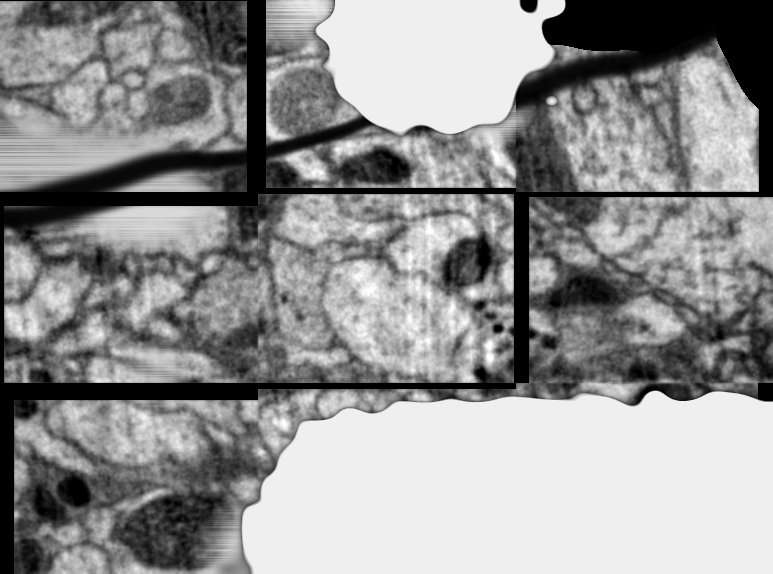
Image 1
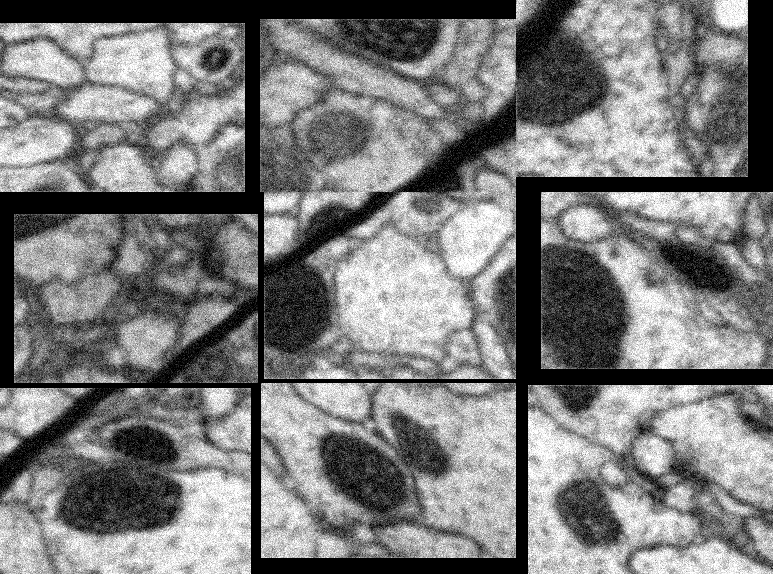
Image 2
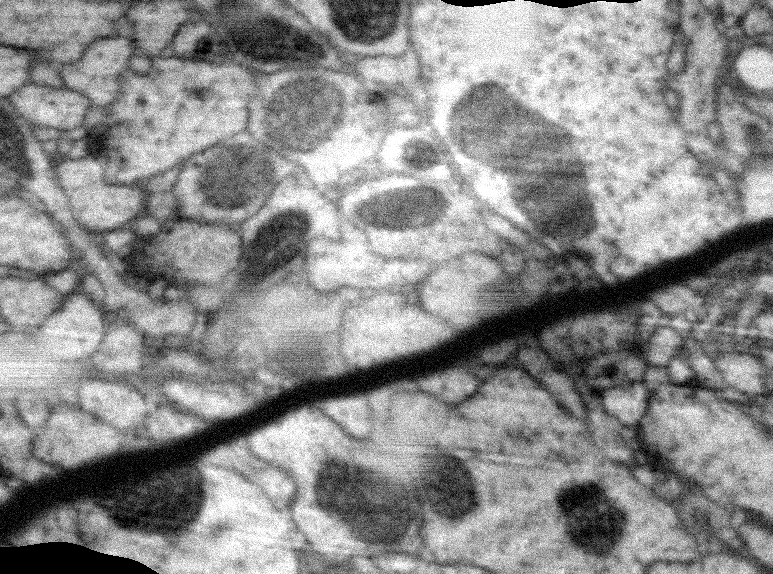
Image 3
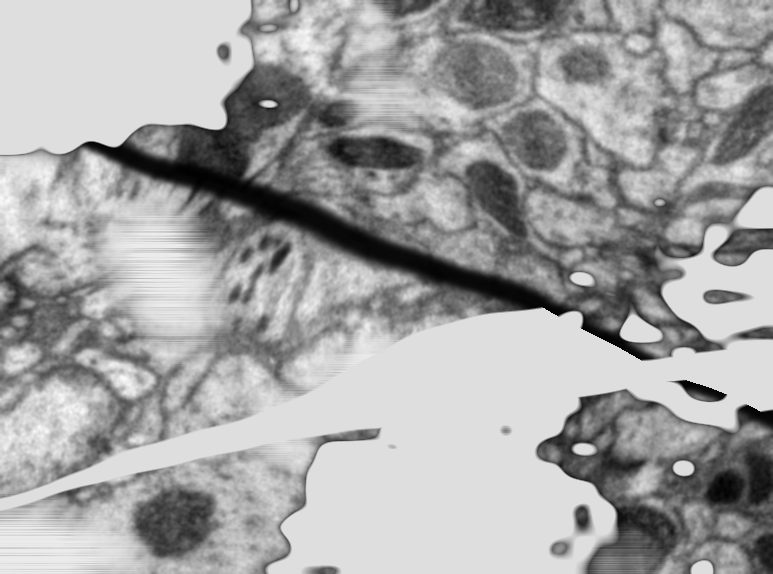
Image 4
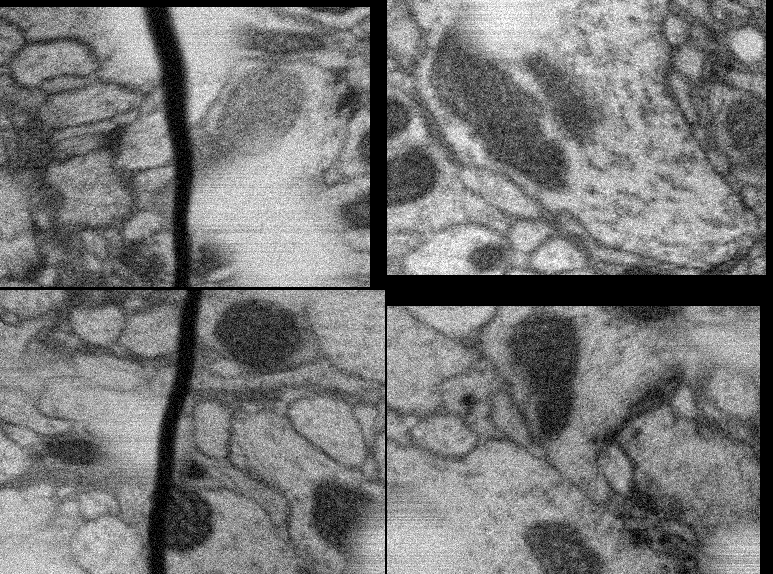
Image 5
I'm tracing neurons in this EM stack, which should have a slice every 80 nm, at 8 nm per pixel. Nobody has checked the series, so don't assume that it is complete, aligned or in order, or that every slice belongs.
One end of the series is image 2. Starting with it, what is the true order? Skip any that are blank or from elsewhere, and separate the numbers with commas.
2, 5, 3, 4, 1

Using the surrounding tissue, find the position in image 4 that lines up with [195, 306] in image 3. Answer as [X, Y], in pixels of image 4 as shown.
[562, 259]

